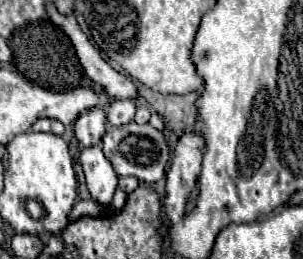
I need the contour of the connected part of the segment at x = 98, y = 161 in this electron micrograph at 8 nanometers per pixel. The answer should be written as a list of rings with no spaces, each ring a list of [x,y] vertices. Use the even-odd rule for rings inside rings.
[[[101,146],[83,148],[79,162],[85,174],[85,182],[91,198],[101,204],[109,204],[117,190],[117,174],[111,162],[105,158]]]

